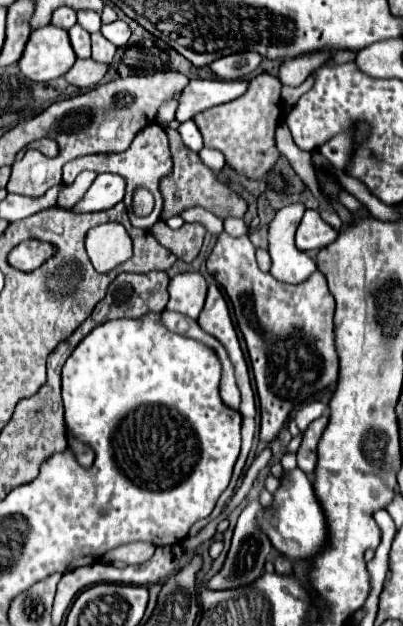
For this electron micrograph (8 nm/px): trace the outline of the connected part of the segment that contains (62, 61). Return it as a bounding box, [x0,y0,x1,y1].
[19,23,75,81]

